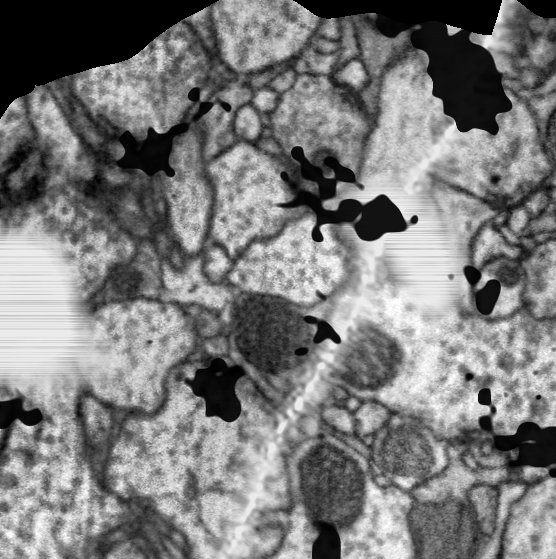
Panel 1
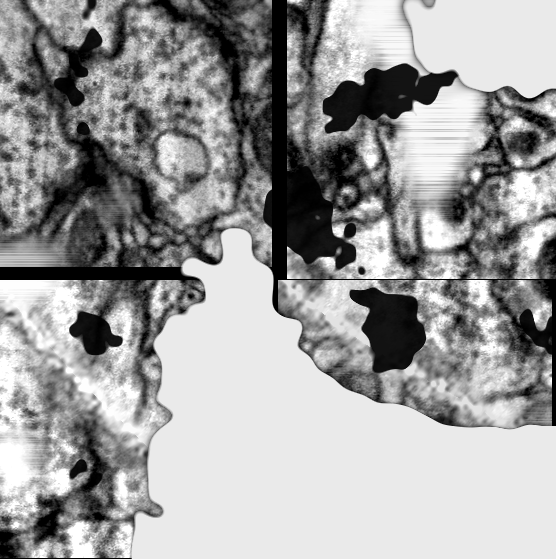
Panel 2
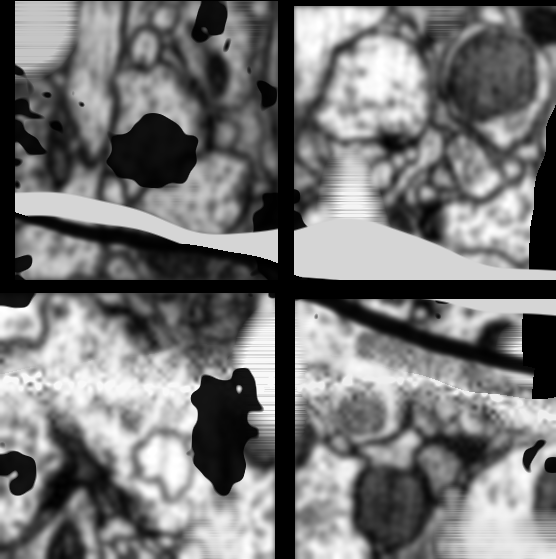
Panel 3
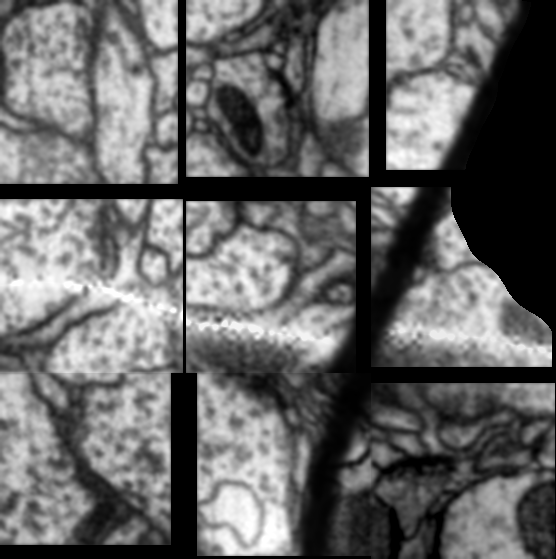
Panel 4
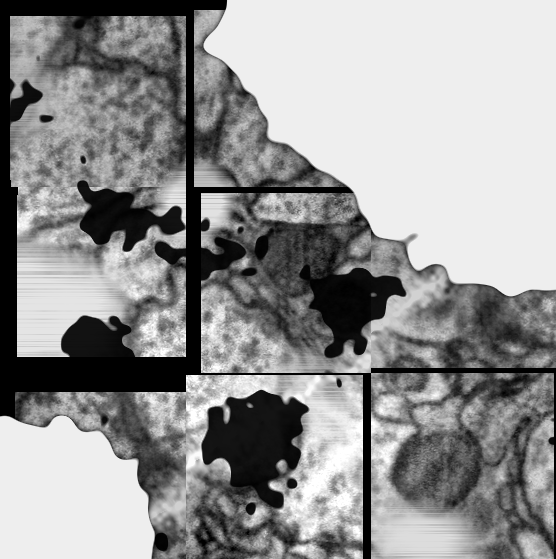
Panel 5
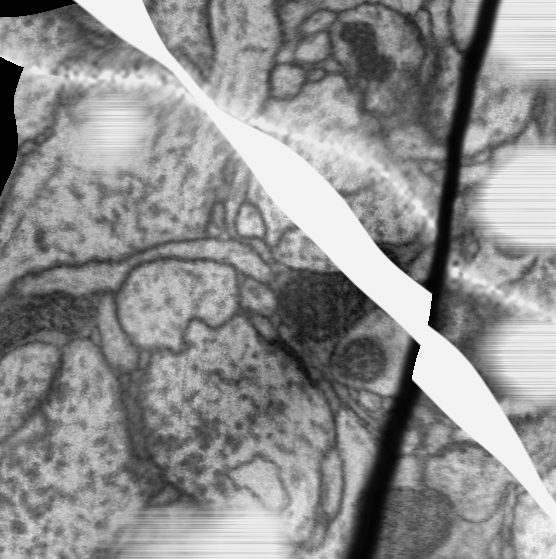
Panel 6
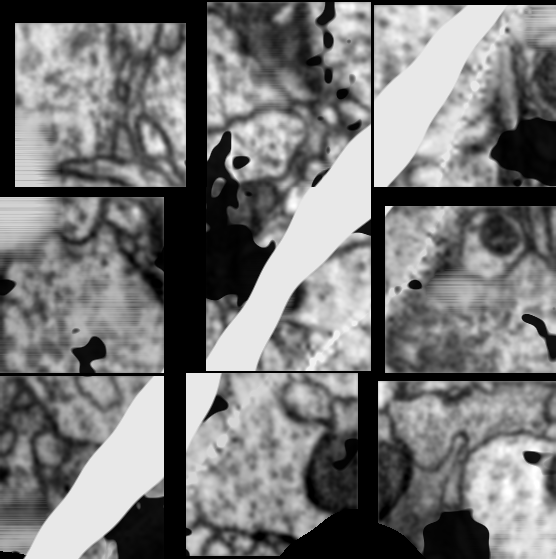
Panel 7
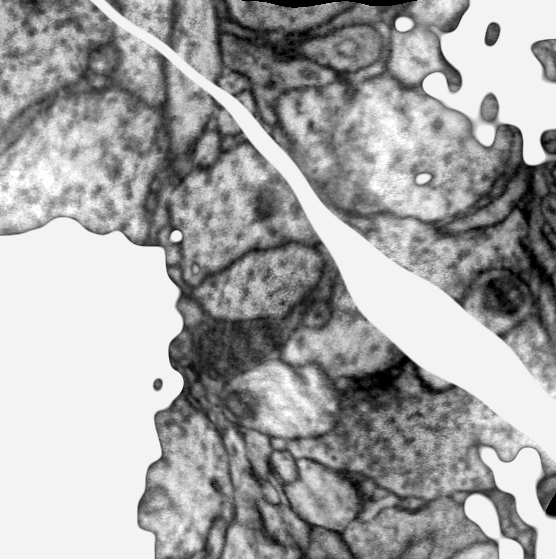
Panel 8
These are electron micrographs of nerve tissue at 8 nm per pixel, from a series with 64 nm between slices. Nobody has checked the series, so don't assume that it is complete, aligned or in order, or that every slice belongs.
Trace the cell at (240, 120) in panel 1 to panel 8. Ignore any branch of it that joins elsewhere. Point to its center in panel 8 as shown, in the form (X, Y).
(209, 146)

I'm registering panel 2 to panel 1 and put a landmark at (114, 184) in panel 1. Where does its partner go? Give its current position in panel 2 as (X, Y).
(67, 399)

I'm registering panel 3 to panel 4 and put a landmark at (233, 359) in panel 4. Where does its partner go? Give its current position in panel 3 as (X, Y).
(171, 257)

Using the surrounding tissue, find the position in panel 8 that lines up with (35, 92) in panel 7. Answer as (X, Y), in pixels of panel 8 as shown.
(61, 203)

